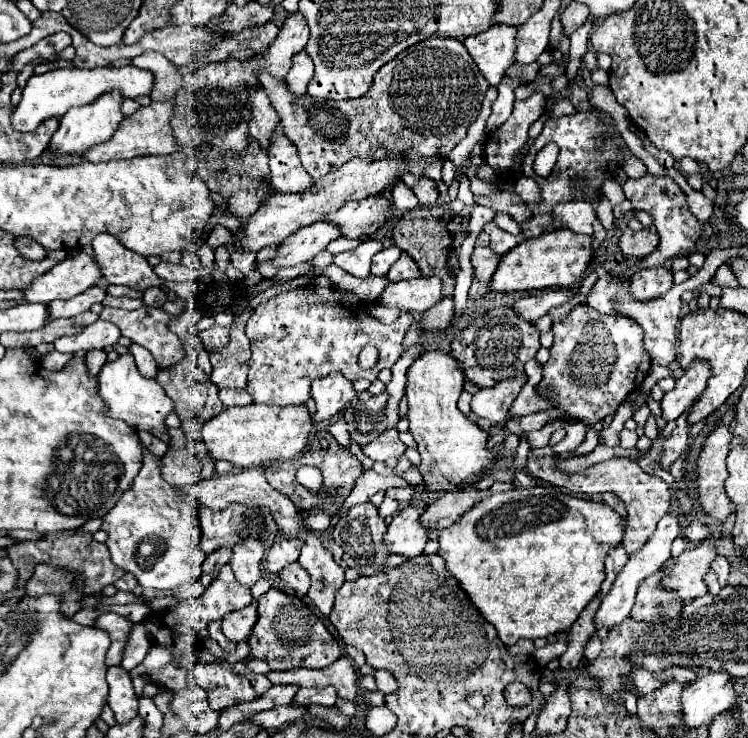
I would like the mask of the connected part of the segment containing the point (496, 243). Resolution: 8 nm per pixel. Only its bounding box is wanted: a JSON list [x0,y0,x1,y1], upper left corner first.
[484,222,518,256]

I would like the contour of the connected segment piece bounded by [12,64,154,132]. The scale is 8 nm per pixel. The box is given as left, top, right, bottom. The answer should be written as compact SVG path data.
M132 64L122 66L122 68L100 68L100 70L80 70L80 68L56 68L50 72L44 72L40 76L32 76L28 80L28 84L22 90L22 100L18 104L18 108L14 110L12 116L12 126L18 132L32 132L38 128L38 124L46 118L52 116L64 116L70 108L74 106L86 106L92 104L96 98L110 94L110 92L118 92L122 98L140 98L140 96L150 96L154 86L154 76L150 70L142 70L136 68Z

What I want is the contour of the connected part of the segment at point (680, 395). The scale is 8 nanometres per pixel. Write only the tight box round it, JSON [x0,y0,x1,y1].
[662,360,712,420]

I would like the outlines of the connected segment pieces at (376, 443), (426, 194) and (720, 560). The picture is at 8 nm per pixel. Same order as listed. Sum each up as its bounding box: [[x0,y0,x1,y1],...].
[[362,428,408,462],[400,172,440,206],[712,556,730,586]]

